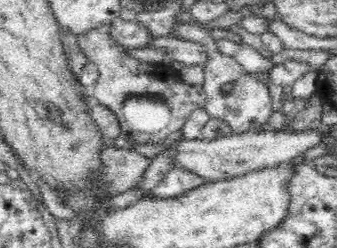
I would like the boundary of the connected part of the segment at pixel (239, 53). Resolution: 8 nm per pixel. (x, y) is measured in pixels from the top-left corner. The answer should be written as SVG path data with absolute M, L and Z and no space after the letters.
M220 39L216 41L216 48L220 54L233 57L246 71L252 74L268 74L274 67L270 58L256 52L246 43L233 43L232 40Z

